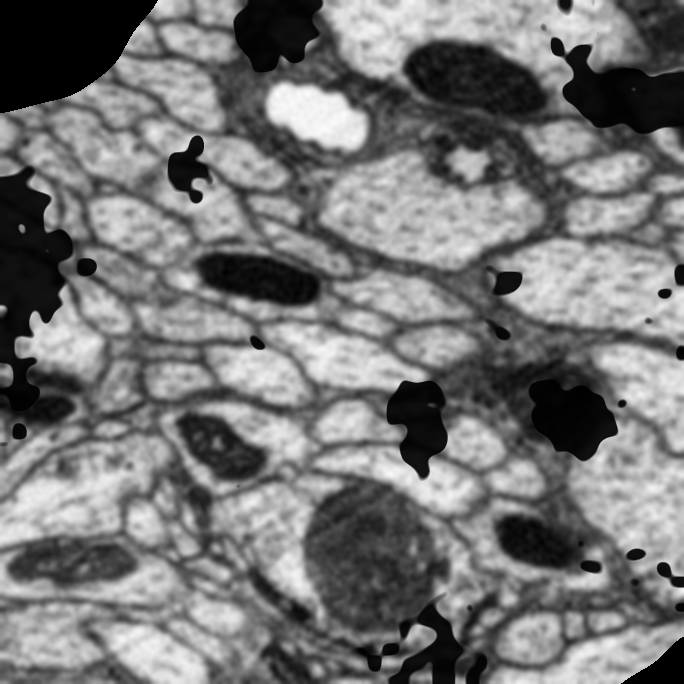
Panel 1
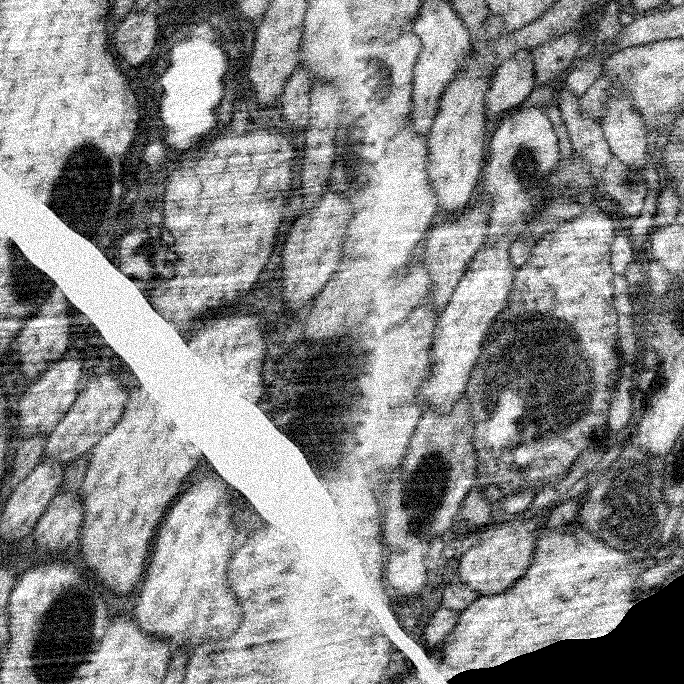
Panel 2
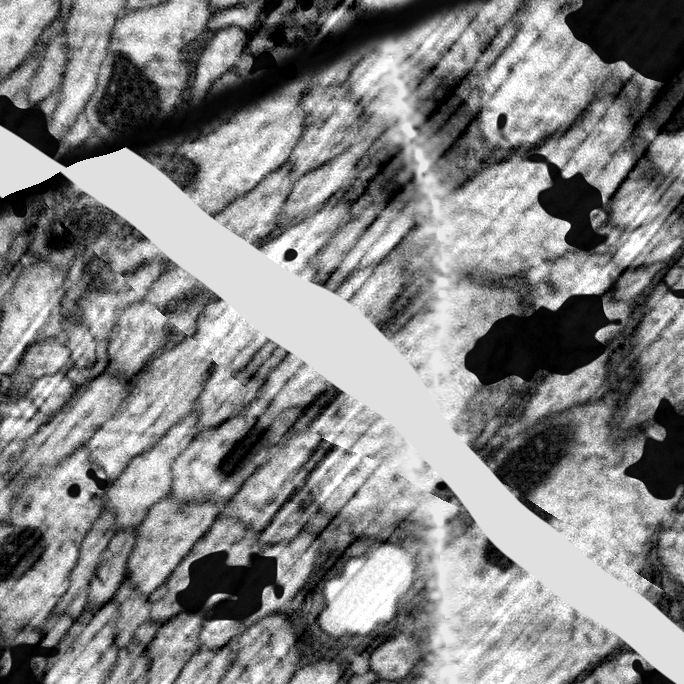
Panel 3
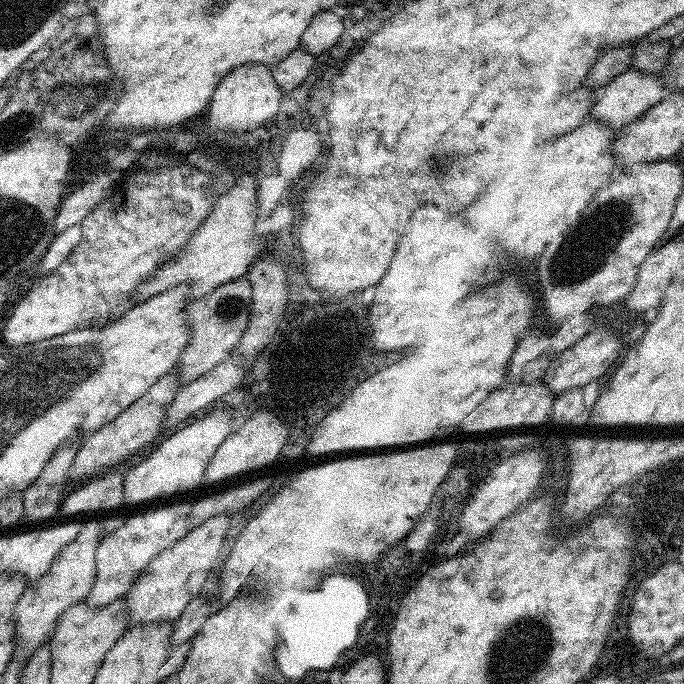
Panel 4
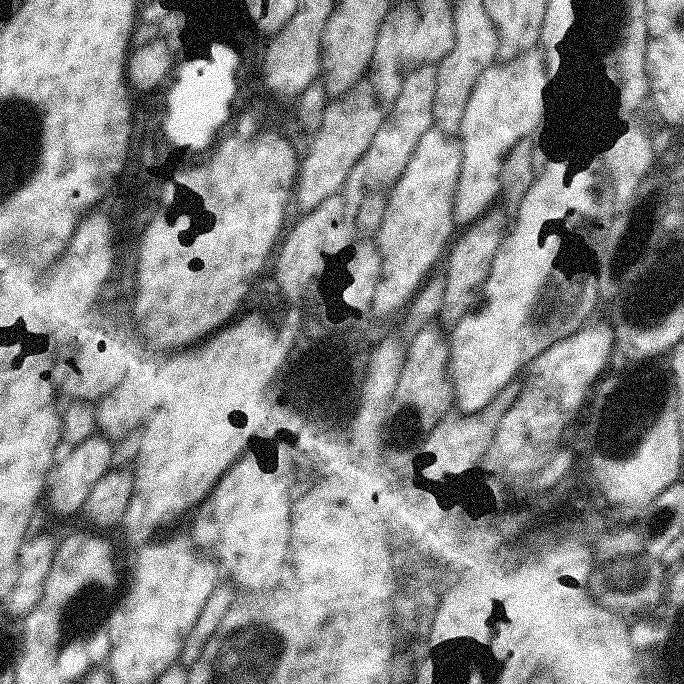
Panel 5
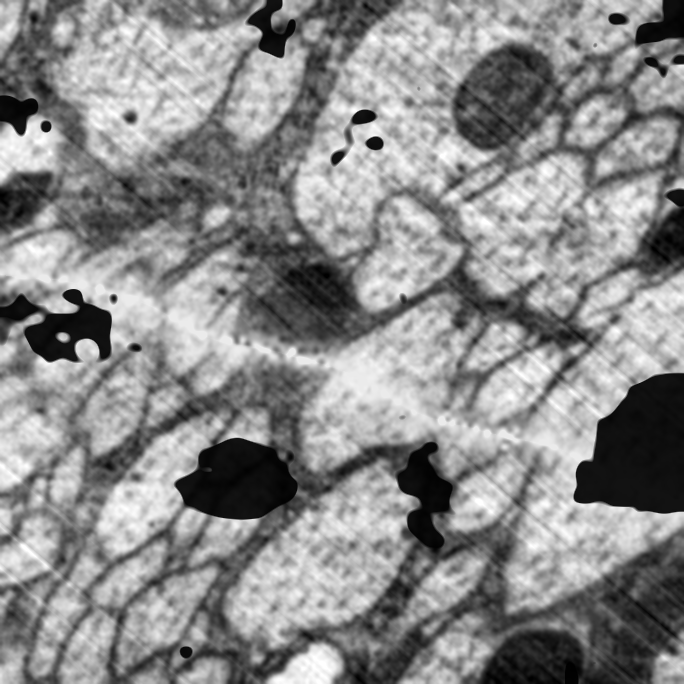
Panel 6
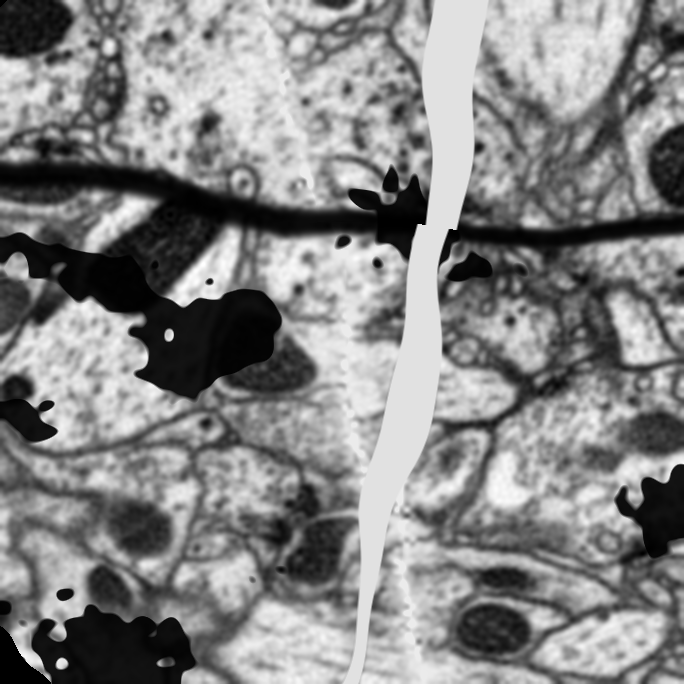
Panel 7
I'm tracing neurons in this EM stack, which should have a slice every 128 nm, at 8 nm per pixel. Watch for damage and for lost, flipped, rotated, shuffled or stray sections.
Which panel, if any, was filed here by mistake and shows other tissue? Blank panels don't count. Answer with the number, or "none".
7

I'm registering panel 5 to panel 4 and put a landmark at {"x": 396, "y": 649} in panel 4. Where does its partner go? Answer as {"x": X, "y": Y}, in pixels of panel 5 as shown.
{"x": 117, "y": 124}

